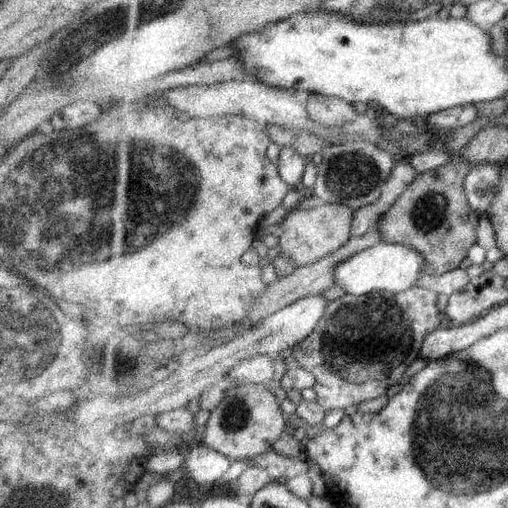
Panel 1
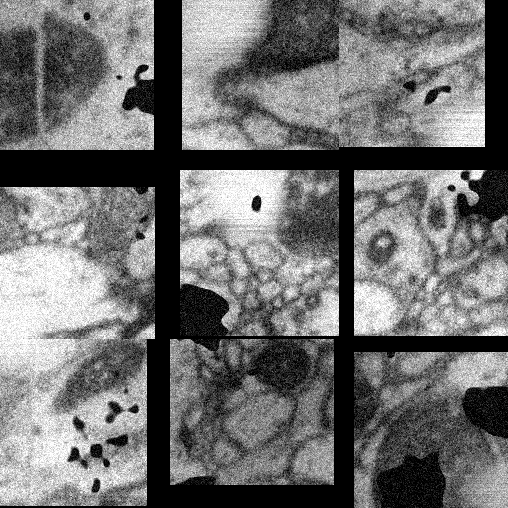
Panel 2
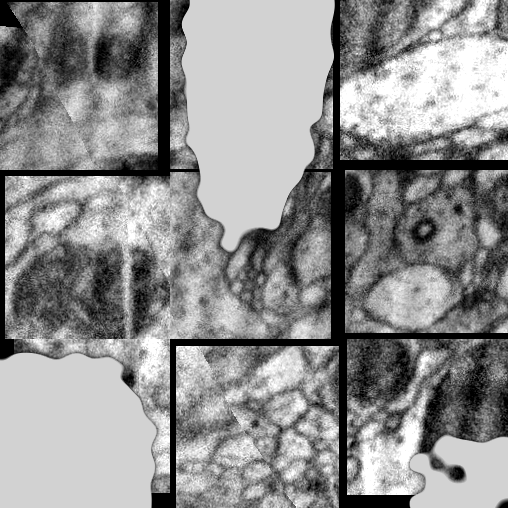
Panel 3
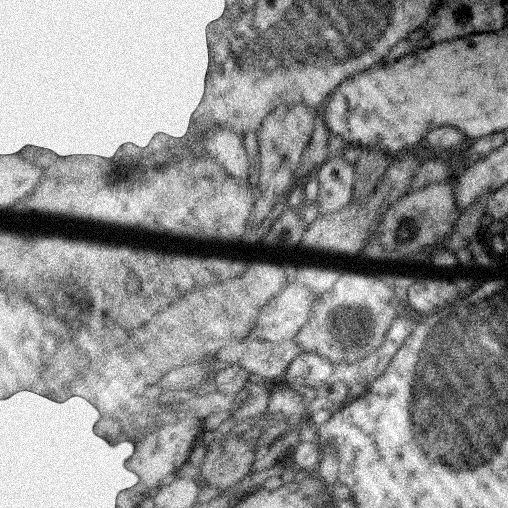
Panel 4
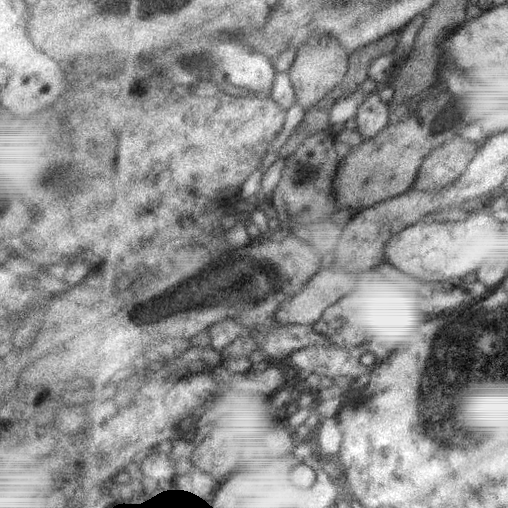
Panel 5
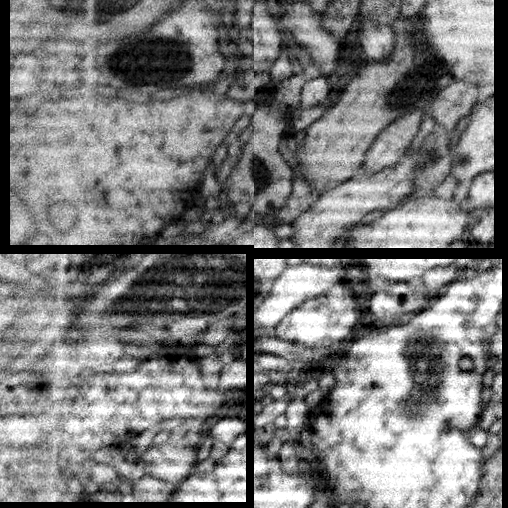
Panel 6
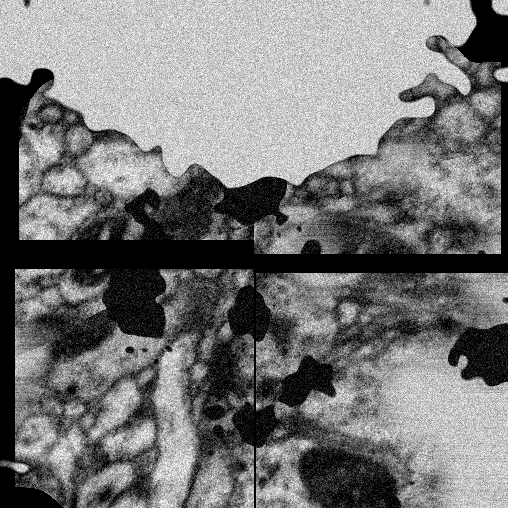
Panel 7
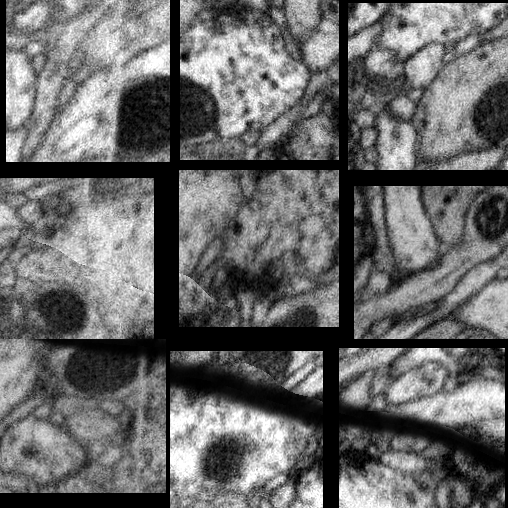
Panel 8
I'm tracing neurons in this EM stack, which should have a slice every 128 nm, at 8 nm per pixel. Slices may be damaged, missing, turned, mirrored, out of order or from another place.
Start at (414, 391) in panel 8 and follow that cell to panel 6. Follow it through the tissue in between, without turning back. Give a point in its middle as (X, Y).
(398, 299)

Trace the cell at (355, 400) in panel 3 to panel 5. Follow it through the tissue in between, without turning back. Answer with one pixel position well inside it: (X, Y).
(353, 322)

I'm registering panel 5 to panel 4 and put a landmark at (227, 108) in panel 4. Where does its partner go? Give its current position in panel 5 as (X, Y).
(263, 52)

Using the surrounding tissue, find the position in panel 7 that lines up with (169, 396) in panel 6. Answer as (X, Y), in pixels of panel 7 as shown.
(452, 168)

